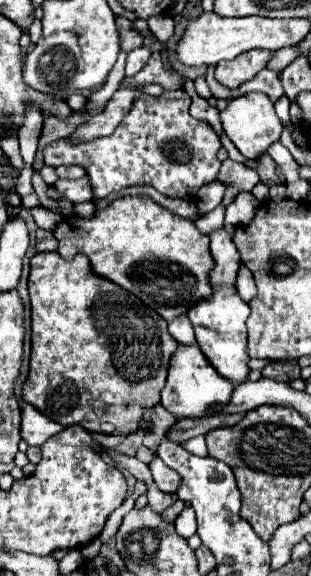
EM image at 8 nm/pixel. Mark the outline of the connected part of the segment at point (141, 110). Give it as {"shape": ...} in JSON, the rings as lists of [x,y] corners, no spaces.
{"shape":[[[183,89],[163,91],[159,97],[137,95],[131,111],[113,135],[77,145],[71,145],[67,139],[51,141],[43,149],[43,165],[59,167],[79,163],[91,179],[95,199],[103,199],[129,185],[145,183],[167,197],[193,201],[197,191],[217,177],[221,165],[217,149],[221,141],[209,123],[189,115],[189,105],[191,97]]]}

